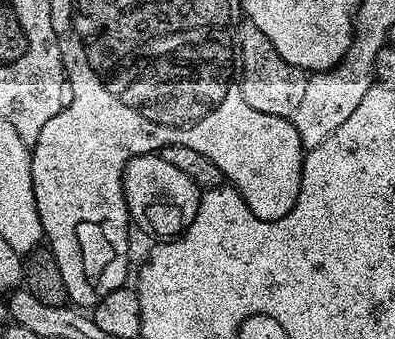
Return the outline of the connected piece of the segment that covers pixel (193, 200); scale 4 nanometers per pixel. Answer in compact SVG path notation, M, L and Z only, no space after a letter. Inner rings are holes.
M144 153L127 163L123 171L123 191L132 224L157 237L153 239L180 237L195 219L202 195L202 190L188 175L157 153Z

